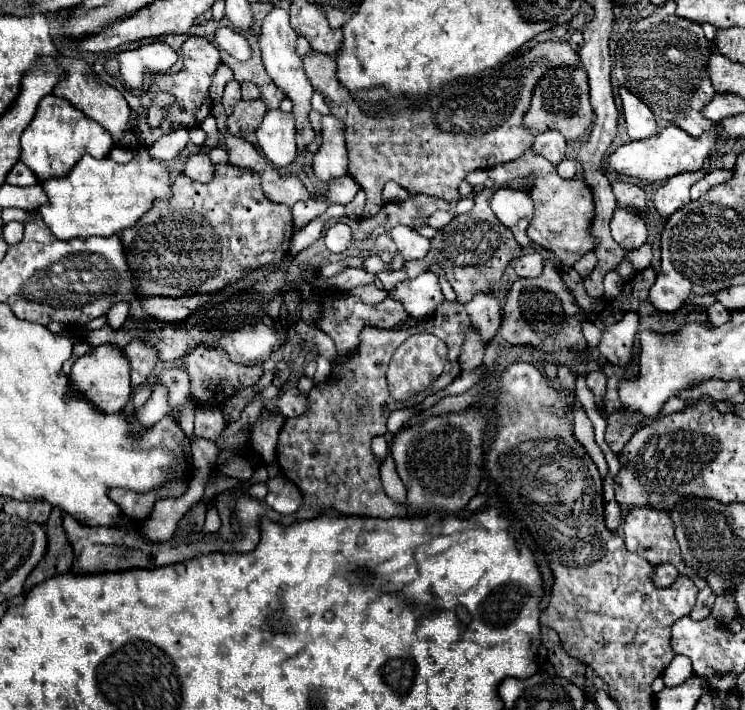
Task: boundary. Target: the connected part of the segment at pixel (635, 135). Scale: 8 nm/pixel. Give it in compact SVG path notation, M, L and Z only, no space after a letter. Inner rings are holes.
M619 87L619 97L623 103L623 115L625 115L629 139L635 141L635 139L643 139L643 137L653 137L657 133L657 123L655 123L653 111L625 87Z

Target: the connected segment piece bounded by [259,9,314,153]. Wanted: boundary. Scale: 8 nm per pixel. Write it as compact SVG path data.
M273 9L261 25L261 33L259 33L259 47L261 47L261 57L265 63L265 69L269 73L269 77L273 79L273 83L293 101L293 115L295 115L295 123L297 123L297 149L299 153L305 151L305 145L309 145L313 141L313 129L311 123L307 121L307 113L309 113L309 99L314 93L309 79L303 75L303 67L301 67L301 57L295 53L295 31L289 25L289 11L283 9Z

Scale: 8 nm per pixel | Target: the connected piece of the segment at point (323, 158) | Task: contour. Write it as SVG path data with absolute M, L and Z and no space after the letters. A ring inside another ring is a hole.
M331 115L321 117L323 143L313 155L313 171L319 181L347 175L347 151L343 139L343 123Z

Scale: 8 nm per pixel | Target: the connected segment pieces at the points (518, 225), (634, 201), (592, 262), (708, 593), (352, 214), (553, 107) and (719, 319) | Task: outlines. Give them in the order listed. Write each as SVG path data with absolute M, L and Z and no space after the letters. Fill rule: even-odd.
M501 187L493 193L489 205L497 215L497 219L513 231L517 243L521 247L529 247L531 241L525 235L525 229L533 217L533 201L529 199L529 195L517 189Z
M617 181L617 183L613 183L613 193L615 193L619 205L623 205L627 209L635 209L641 215L647 213L647 209L649 209L649 205L645 203L647 197L645 197L645 191L639 185Z
M585 253L585 255L573 265L573 269L575 269L581 277L587 277L587 275L595 269L595 265L597 265L597 257L595 257L595 253Z
M701 583L701 585L699 585L697 603L695 603L693 611L689 613L689 617L691 617L693 621L701 621L701 619L705 619L705 617L711 613L713 601L715 601L715 595L713 595L713 591L709 589L709 585L707 585L707 583Z
M363 189L359 190L359 193L355 195L355 199L351 203L347 203L345 207L345 215L349 219L355 219L355 217L361 217L363 215L363 205L365 205L365 193Z
M553 67L545 77L541 77L535 85L531 105L523 117L523 127L529 129L533 135L543 133L547 129L559 131L567 141L579 139L593 123L595 115L589 103L589 87L587 87L587 73L585 69L571 69L571 67Z
M719 301L713 303L713 305L709 305L709 307L705 309L705 313L707 313L711 325L723 325L723 323L727 321L727 315L729 315L729 311L727 311Z

